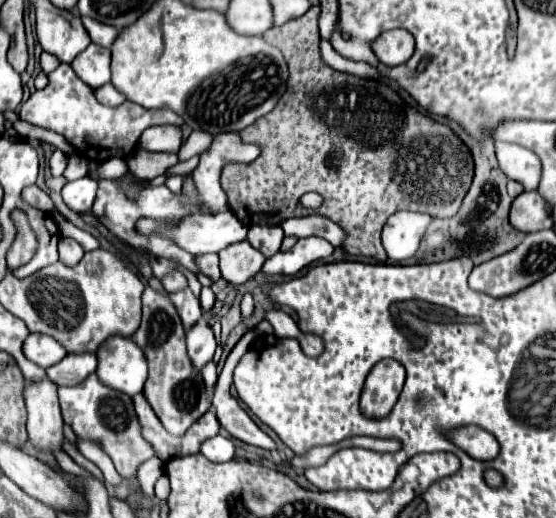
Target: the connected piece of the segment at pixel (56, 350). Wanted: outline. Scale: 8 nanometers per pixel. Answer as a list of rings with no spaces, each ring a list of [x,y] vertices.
[[[31,333],[25,341],[25,347],[23,347],[23,353],[33,361],[37,363],[39,367],[47,369],[55,363],[59,363],[65,355],[67,355],[67,349],[57,343],[53,337],[49,335],[43,335],[43,333]]]

